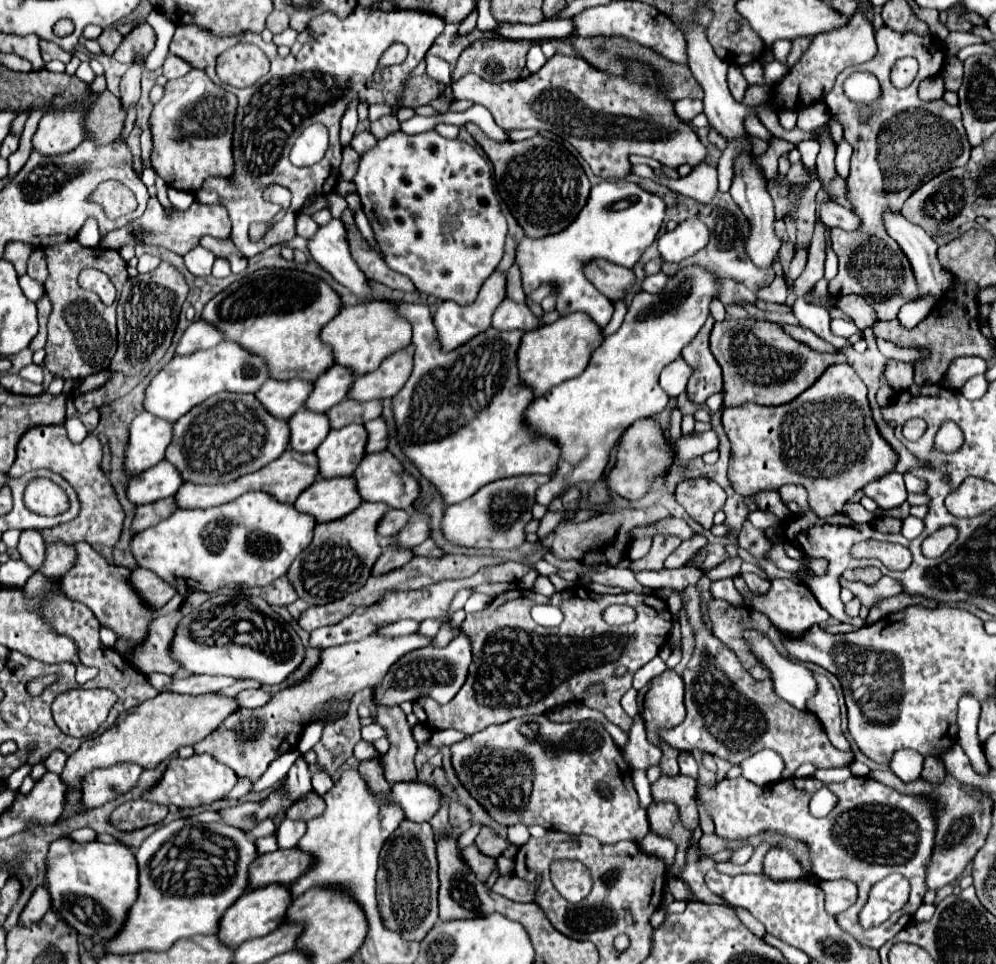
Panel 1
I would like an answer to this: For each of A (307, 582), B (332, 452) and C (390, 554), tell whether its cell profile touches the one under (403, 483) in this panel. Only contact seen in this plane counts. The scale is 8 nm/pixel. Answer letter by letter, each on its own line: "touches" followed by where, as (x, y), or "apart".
A: touches (376, 502)
B: touches (358, 464)
C: apart

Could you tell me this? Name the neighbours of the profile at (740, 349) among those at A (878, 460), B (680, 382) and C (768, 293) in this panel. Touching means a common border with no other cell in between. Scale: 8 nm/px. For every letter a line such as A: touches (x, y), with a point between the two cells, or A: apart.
A: touches (787, 401)
B: apart
C: apart

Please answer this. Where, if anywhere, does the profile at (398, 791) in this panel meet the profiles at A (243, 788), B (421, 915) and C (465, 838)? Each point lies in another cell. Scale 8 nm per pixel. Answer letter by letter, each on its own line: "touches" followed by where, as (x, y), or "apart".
A: apart
B: touches (415, 821)
C: apart

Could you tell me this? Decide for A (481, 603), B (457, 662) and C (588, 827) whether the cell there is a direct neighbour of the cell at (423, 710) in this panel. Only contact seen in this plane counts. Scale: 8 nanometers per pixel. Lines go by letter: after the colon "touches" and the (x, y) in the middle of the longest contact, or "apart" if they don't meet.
A: touches (482, 610)
B: touches (463, 681)
C: touches (506, 721)

